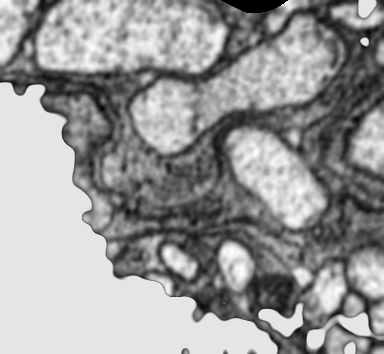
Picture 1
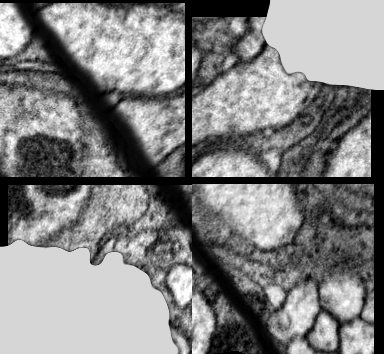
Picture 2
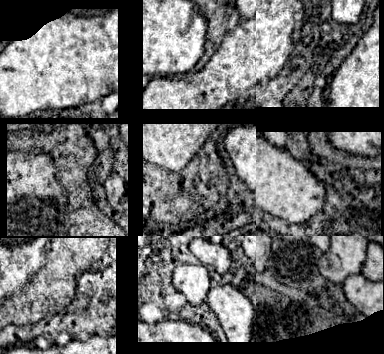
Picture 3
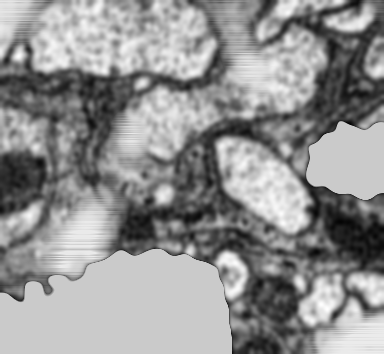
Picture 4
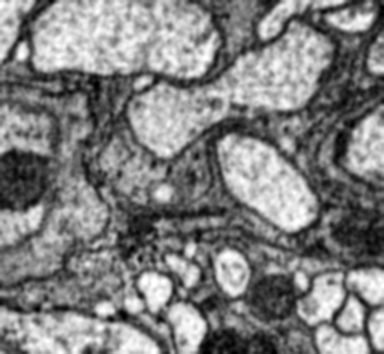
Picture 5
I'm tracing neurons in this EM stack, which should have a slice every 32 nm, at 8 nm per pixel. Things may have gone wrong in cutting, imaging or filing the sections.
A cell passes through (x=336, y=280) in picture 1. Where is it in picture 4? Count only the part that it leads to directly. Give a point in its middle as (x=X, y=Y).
(x=327, y=296)

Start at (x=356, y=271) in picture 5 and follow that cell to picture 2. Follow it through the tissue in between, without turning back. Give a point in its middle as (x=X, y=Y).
(x=341, y=292)

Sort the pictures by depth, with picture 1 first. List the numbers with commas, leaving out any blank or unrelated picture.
1, 2, 3, 5, 4

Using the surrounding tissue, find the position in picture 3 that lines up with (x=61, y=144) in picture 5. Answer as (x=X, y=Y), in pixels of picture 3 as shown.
(x=63, y=180)

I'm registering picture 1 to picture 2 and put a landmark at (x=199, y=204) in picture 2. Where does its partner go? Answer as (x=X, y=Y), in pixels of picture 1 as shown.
(x=231, y=183)

